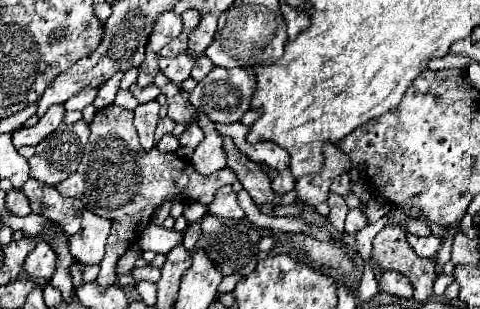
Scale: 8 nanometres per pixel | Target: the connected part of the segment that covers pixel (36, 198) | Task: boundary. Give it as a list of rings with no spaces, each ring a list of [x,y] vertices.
[[[29,179],[23,187],[31,203],[31,211],[37,215],[47,215],[51,221],[61,223],[65,233],[75,235],[81,229],[81,215],[85,211],[79,199],[65,199],[55,187],[47,187],[35,179]]]

